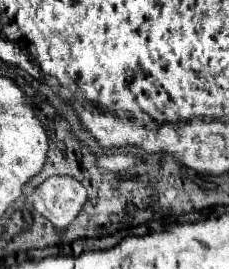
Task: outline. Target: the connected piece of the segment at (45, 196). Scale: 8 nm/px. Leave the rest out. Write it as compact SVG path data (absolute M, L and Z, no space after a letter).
M50 177L34 189L30 201L56 229L64 229L82 211L86 203L86 187L72 177Z

